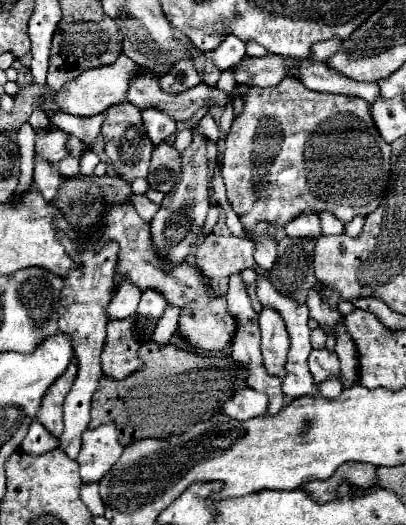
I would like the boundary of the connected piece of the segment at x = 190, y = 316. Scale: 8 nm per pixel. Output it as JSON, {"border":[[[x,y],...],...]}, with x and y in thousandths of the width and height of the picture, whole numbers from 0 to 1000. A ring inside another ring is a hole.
{"border":[[[264,389],[254,404],[254,419],[244,423],[239,457],[229,453],[229,476],[244,480],[254,465],[288,461],[293,465],[293,495],[288,495],[288,522],[283,522],[283,552],[303,533],[318,533],[347,556],[357,552],[387,552],[397,564],[406,564],[416,583],[446,587],[441,598],[441,621],[436,636],[456,644],[470,659],[500,667],[500,670],[544,670],[559,659],[569,659],[584,613],[559,590],[559,571],[544,564],[515,533],[505,533],[480,507],[461,503],[456,495],[441,503],[411,503],[401,488],[382,480],[382,469],[372,461],[372,438],[367,423],[342,415],[333,396],[323,389]]]}

